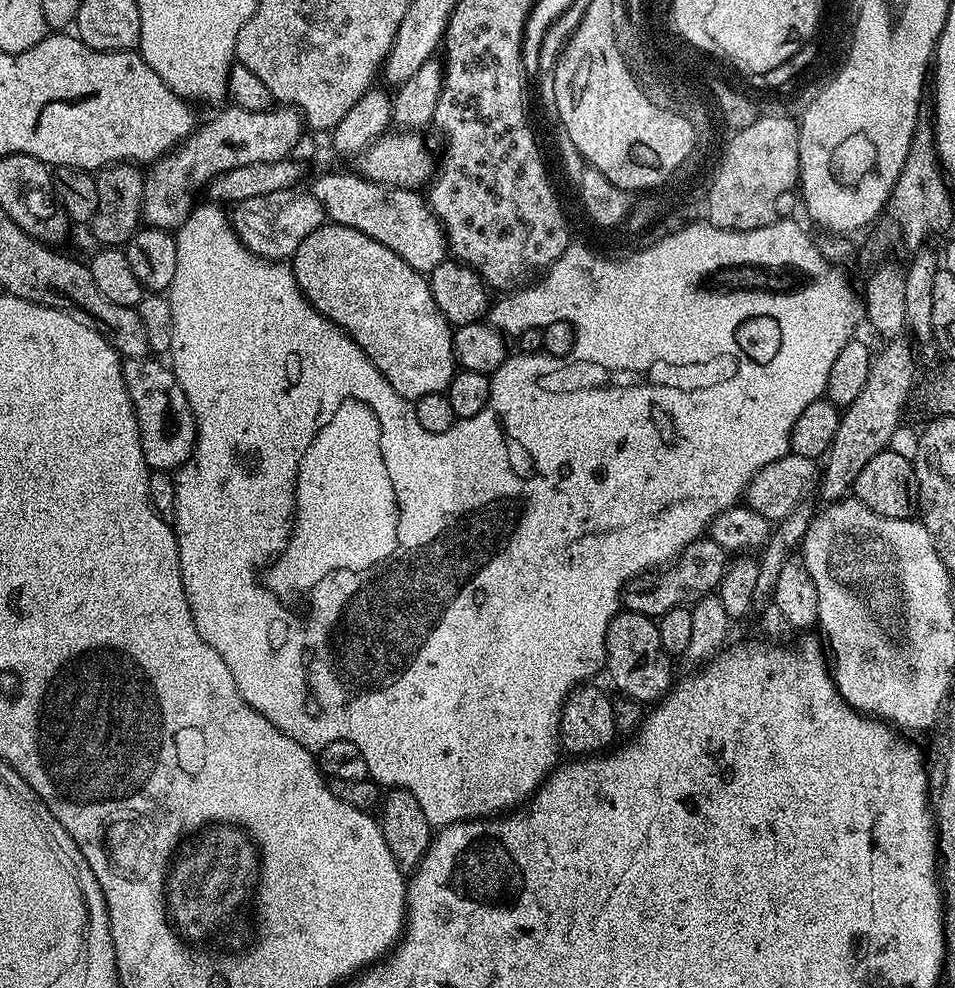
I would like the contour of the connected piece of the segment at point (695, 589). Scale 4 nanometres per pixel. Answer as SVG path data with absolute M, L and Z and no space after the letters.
M710 538L695 540L684 548L675 562L631 580L622 593L623 607L643 616L659 618L675 608L691 606L719 589L729 563L730 554L722 546L718 546L718 542Z

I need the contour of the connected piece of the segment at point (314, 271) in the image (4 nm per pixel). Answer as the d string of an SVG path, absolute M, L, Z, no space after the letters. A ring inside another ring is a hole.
M326 222L310 238L302 238L302 246L291 256L292 273L298 286L321 314L330 322L334 322L343 332L351 336L374 362L374 366L398 390L403 400L415 402L431 392L447 393L448 384L458 371L454 346L452 345L451 324L438 310L428 285L428 276L414 270L390 246L362 234L362 230L354 230L350 226Z

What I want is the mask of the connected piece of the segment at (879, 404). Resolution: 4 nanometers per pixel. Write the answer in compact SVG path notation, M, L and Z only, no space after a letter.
M900 338L887 343L885 345L887 348L873 357L870 376L862 388L862 393L855 399L855 402L849 404L841 413L839 430L829 448L824 462L826 468L824 470L823 467L818 486L818 493L820 492L825 505L835 504L851 493L853 482L857 480L863 467L866 466L867 462L870 462L871 458L874 458L875 454L885 451L893 443L896 431L903 423L902 416L916 378L916 360L912 352L913 345L909 341L906 341L907 343L904 341L905 339Z

